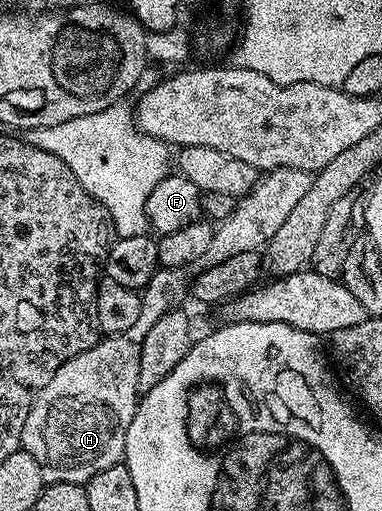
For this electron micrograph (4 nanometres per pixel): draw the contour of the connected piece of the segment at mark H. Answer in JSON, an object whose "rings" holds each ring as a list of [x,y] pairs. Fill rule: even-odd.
{"rings":[[[274,168],[266,171],[264,175],[257,181],[257,185],[253,187],[245,196],[240,197],[236,201],[233,211],[223,218],[213,229],[213,237],[207,246],[206,252],[199,254],[199,258],[195,258],[195,262],[184,264],[182,268],[163,268],[158,267],[156,274],[151,278],[151,282],[141,292],[141,305],[139,306],[139,319],[135,321],[135,326],[131,326],[131,330],[123,330],[114,336],[105,336],[98,339],[97,345],[91,350],[83,350],[83,354],[75,354],[75,358],[71,358],[67,362],[63,362],[63,366],[59,366],[59,370],[55,370],[55,374],[51,378],[51,382],[47,382],[47,386],[41,388],[41,392],[33,400],[31,410],[27,414],[27,422],[23,422],[23,434],[21,435],[21,448],[27,454],[31,454],[31,458],[35,458],[38,463],[41,477],[46,482],[58,484],[59,482],[71,482],[72,484],[86,485],[95,474],[99,474],[99,470],[107,470],[107,466],[115,466],[122,463],[125,454],[125,439],[127,438],[127,426],[131,426],[131,418],[137,409],[139,393],[137,391],[137,382],[139,380],[139,354],[143,350],[143,338],[147,338],[147,333],[151,331],[151,326],[155,326],[155,322],[159,322],[159,318],[163,318],[163,314],[168,312],[176,312],[182,307],[181,304],[191,296],[193,280],[199,274],[203,274],[203,270],[207,270],[211,266],[219,266],[219,262],[227,262],[227,258],[232,258],[235,254],[243,254],[244,252],[256,252],[264,249],[268,245],[271,238],[275,238],[275,230],[279,230],[279,226],[283,226],[283,222],[287,222],[287,217],[291,215],[291,209],[303,199],[303,194],[307,194],[307,190],[311,190],[311,182],[313,176],[308,172],[299,170],[298,168]]]}

